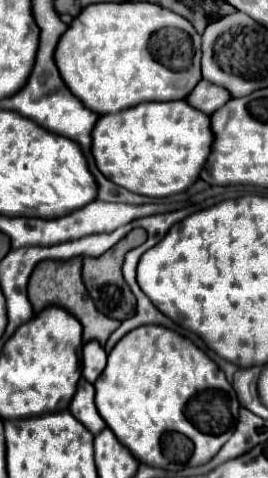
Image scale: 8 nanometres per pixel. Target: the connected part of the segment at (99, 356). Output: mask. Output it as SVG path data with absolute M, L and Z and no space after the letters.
M98 341L84 343L84 351L82 351L82 375L88 381L94 383L104 367L106 367L106 353L100 347L100 343Z

